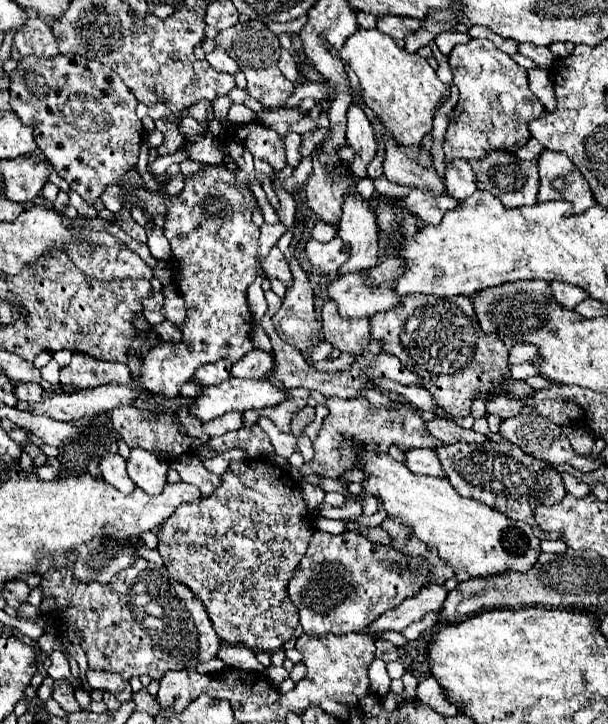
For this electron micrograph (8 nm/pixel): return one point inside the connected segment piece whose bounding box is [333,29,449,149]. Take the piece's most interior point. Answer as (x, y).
(401, 88)

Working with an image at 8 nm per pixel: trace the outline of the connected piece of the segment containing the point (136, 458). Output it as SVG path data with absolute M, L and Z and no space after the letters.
M139 447L131 449L131 457L127 461L127 473L131 481L149 495L163 493L163 487L167 483L167 469L169 465L159 461L153 453L147 453Z

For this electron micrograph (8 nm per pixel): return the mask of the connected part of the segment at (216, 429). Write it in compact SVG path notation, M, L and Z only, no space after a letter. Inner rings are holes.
M225 413L209 423L205 423L205 433L209 437L217 437L217 435L223 435L227 431L233 431L233 429L239 429L243 425L243 419L241 419L241 413Z

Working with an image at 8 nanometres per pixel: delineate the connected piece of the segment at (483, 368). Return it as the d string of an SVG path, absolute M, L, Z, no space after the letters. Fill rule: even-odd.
M407 295L403 301L389 309L375 313L371 317L371 339L381 341L381 349L389 355L395 355L409 371L417 373L423 383L421 387L427 389L439 407L449 411L455 417L467 417L469 407L477 393L489 391L493 381L509 375L507 363L507 347L497 335L485 335L475 319L473 303L465 295L457 297L435 297L435 295Z

